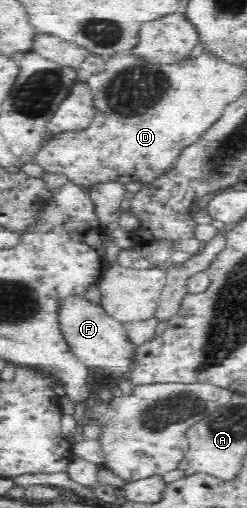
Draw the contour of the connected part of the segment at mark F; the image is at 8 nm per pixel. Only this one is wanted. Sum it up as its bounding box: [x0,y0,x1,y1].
[57,295,139,377]

